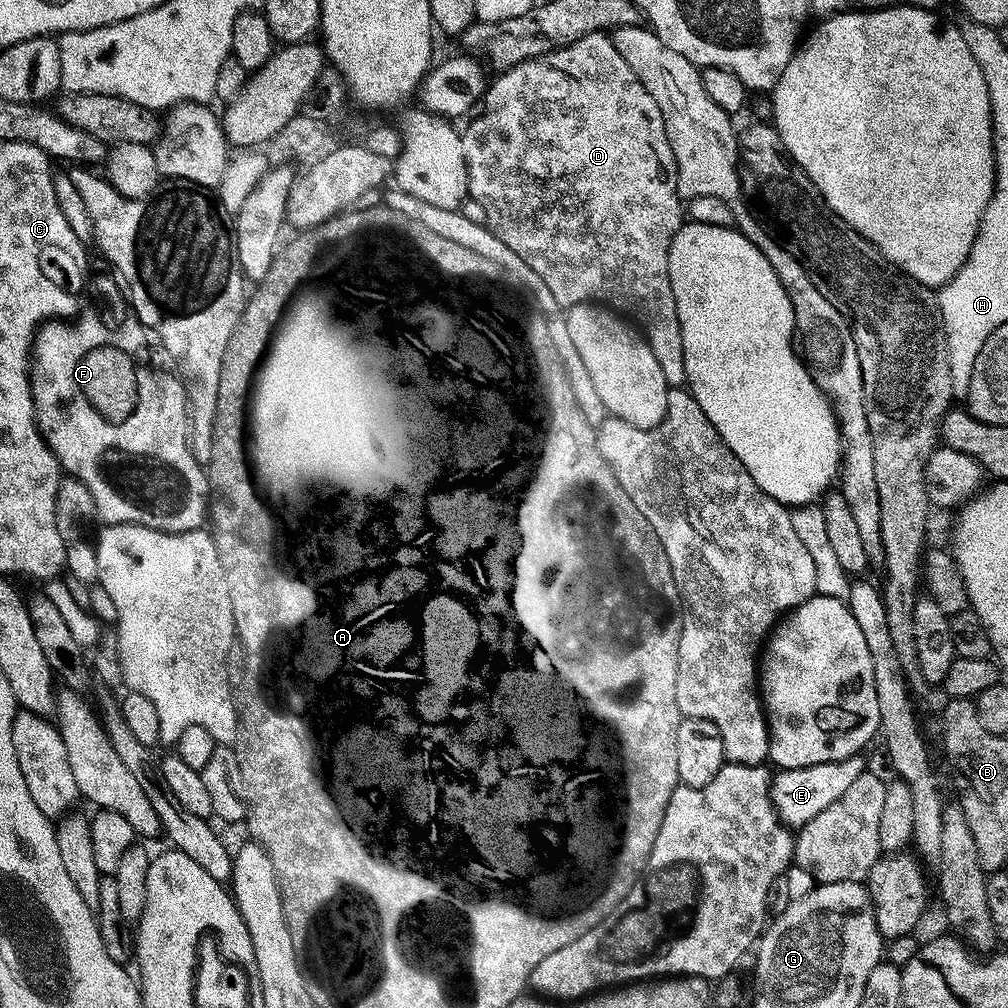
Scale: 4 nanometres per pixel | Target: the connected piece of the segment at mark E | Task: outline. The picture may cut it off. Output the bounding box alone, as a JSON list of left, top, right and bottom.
[772,754,866,830]

